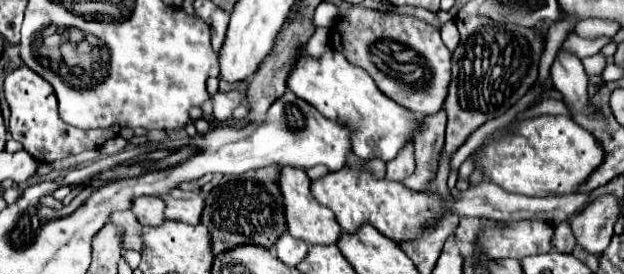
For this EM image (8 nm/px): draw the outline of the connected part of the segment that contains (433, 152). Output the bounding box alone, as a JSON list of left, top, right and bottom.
[403,110,445,192]

